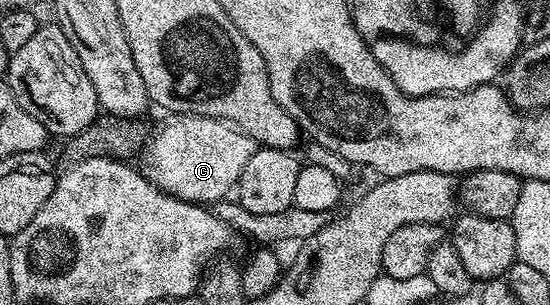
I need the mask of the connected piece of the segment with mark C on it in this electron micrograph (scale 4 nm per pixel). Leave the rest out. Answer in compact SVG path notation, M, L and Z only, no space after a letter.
M174 114L169 120L170 123L165 123L157 132L153 135L153 140L149 143L149 148L147 146L140 152L139 160L139 170L142 175L145 176L149 182L154 183L160 191L164 191L167 195L174 195L175 198L181 199L184 203L195 203L198 205L212 205L215 203L220 203L226 198L225 195L234 190L239 181L239 177L243 173L243 168L247 165L247 161L251 161L251 153L255 153L258 148L258 144L247 133L240 130L240 128L233 125L231 122L225 122L223 119L213 119L211 116L201 116L201 115L186 115L186 114Z

